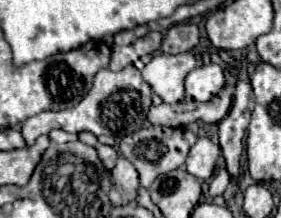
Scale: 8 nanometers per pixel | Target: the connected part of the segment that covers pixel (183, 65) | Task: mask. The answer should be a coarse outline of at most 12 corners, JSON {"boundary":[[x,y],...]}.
{"boundary":[[156,54],[142,70],[168,104],[184,98],[194,54]]}

